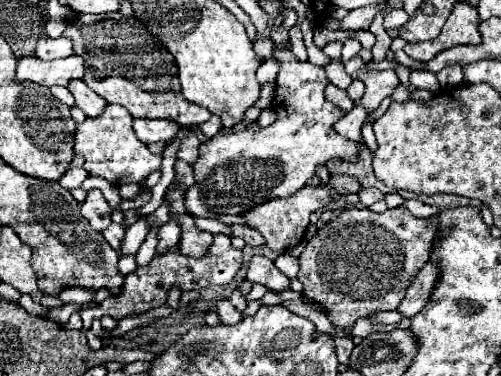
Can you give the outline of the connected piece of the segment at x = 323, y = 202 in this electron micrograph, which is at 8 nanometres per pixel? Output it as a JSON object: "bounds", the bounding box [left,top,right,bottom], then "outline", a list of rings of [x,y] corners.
{"bounds":[242,175,362,253],"outline":[[[330,175],[330,181],[326,185],[320,185],[320,183],[306,185],[300,191],[296,191],[296,195],[290,195],[284,199],[272,199],[268,203],[254,207],[242,219],[246,219],[254,229],[258,229],[262,233],[262,237],[266,239],[266,247],[270,247],[272,251],[284,253],[304,239],[304,231],[306,231],[306,227],[310,223],[310,215],[314,211],[328,209],[332,201],[340,199],[346,193],[358,193],[360,187],[362,185],[356,183],[356,179],[352,179],[352,175]]]}

